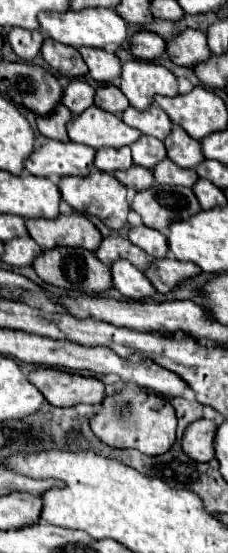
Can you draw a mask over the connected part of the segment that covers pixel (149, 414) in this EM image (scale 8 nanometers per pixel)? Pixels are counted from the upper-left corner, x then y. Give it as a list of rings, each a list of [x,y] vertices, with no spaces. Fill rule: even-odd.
[[[126,386],[122,392],[108,396],[102,410],[90,420],[94,434],[112,448],[136,448],[148,456],[168,452],[176,440],[176,412],[168,400],[144,392],[136,386]]]

